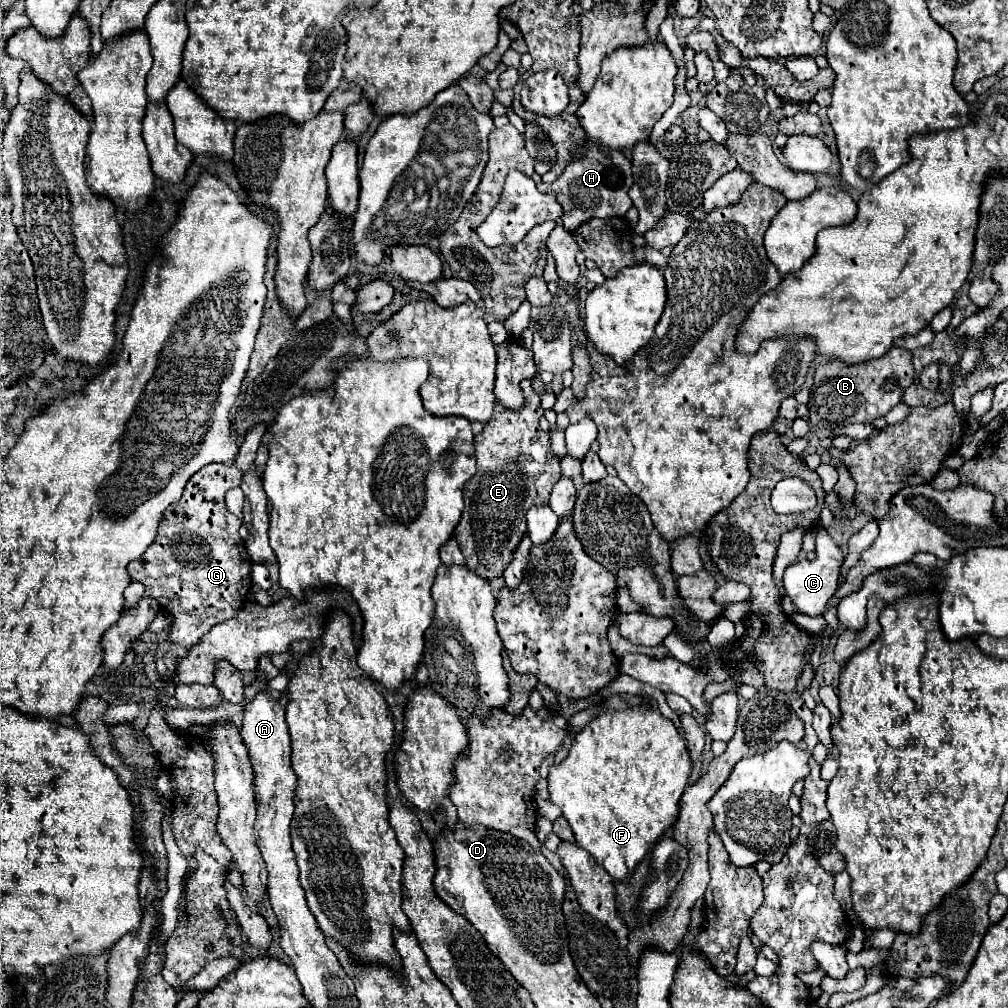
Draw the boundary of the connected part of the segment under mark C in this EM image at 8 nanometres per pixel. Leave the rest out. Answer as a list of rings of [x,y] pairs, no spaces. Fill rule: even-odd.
[[[821,526],[817,530],[817,558],[799,560],[799,562],[787,566],[787,570],[785,570],[785,592],[791,598],[791,602],[795,604],[799,614],[807,614],[807,616],[815,618],[825,612],[827,602],[837,592],[837,576],[839,576],[841,564],[843,564],[841,550],[837,548],[837,544],[829,536],[829,532]]]

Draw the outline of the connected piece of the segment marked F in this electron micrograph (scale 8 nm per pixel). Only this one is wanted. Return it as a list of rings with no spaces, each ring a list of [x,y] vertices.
[[[627,708],[607,710],[593,718],[583,732],[577,734],[567,758],[559,766],[549,768],[549,798],[563,810],[575,842],[585,848],[599,866],[603,866],[611,878],[627,880],[653,844],[671,832],[679,818],[679,800],[689,786],[691,756],[685,740],[675,724],[661,716],[659,710]]]

